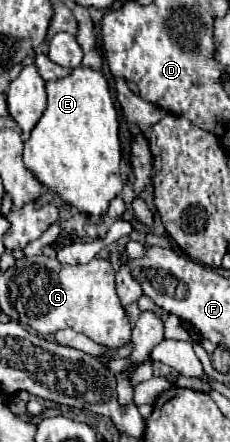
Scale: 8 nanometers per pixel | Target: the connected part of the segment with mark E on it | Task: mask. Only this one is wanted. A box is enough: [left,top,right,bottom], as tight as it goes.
[23,67,123,225]

